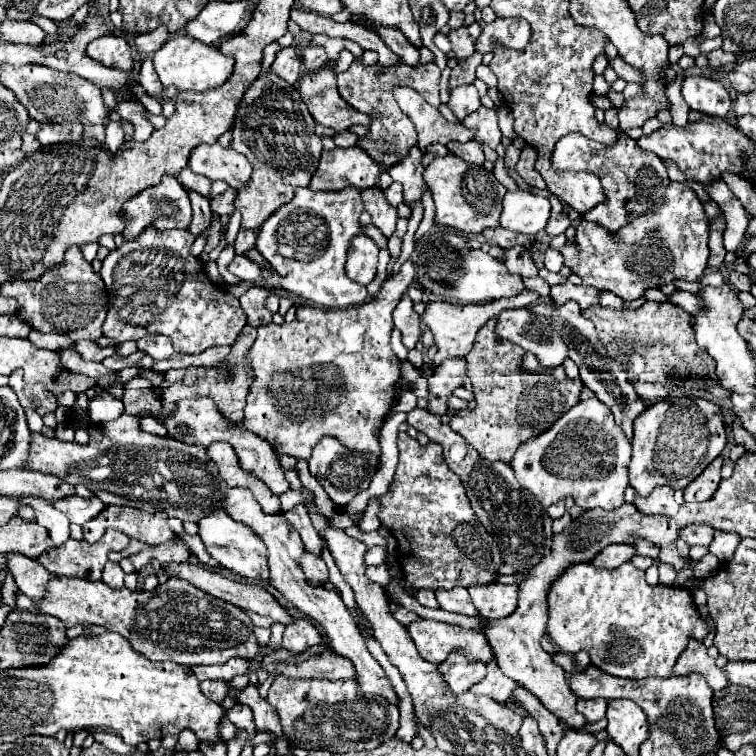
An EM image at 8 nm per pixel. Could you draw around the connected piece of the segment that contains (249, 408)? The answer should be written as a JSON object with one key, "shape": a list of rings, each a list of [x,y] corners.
{"shape":[[[408,259],[398,275],[388,277],[380,293],[358,307],[348,309],[320,309],[320,307],[298,307],[296,319],[282,325],[258,327],[258,337],[246,355],[248,367],[254,371],[254,383],[250,387],[244,407],[244,427],[252,433],[268,439],[278,453],[288,453],[296,459],[308,459],[314,449],[314,439],[326,435],[338,437],[350,451],[368,451],[376,457],[382,455],[378,445],[378,429],[382,427],[390,407],[394,407],[400,395],[400,359],[390,347],[392,333],[392,311],[400,303],[416,279],[414,261]]]}

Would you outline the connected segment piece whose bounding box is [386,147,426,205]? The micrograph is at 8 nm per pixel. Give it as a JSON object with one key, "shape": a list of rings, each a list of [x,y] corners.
{"shape":[[[410,147],[410,153],[396,165],[392,165],[390,169],[386,169],[394,181],[402,183],[404,187],[404,199],[406,205],[412,205],[414,201],[418,201],[422,197],[422,191],[426,187],[424,179],[422,179],[422,163],[420,163],[420,149],[418,147]]]}

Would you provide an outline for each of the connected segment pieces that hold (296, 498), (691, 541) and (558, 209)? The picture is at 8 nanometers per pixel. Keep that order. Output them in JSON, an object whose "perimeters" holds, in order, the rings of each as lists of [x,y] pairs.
{"perimeters":[[[[300,489],[300,491],[286,491],[284,495],[280,495],[280,503],[282,503],[282,511],[288,511],[292,505],[304,503],[306,499],[312,499],[312,493],[308,489]]],[[[700,523],[700,525],[688,525],[680,531],[680,537],[692,547],[692,545],[710,545],[714,535],[714,529],[710,529],[708,525]]],[[[552,195],[552,197],[550,197],[550,203],[552,203],[552,213],[550,213],[550,219],[548,219],[548,223],[546,223],[544,233],[546,233],[548,237],[556,237],[556,235],[566,233],[566,229],[568,229],[572,223],[570,223],[568,217],[562,215],[562,203],[560,203],[558,197]]]]}

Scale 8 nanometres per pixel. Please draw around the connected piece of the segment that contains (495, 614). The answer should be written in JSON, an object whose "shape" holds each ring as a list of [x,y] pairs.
{"shape":[[[502,583],[472,585],[468,587],[468,593],[478,613],[488,619],[500,619],[510,615],[516,609],[518,601],[518,585],[502,585]]]}

